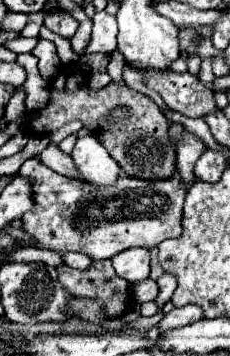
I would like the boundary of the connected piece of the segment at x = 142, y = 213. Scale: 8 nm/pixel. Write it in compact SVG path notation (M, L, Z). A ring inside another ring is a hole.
M30 157L24 161L18 173L30 175L30 179L34 179L34 189L38 189L38 203L34 203L34 211L22 219L24 231L36 239L38 247L52 251L80 251L92 259L110 259L130 247L152 249L164 239L182 235L182 205L188 189L180 175L174 175L174 179L140 179L126 175L116 179L112 185L94 185L82 179L68 179L54 173L40 161L40 157Z

